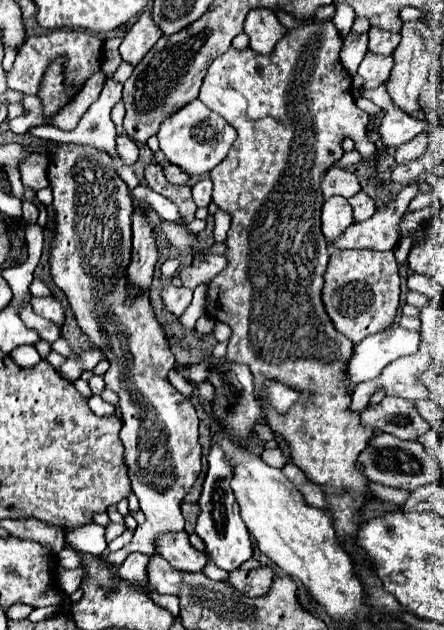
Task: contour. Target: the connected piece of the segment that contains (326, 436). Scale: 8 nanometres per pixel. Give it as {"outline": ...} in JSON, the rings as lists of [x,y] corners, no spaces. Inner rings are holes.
{"outline":[[[333,22],[305,24],[297,30],[289,30],[289,34],[277,42],[275,52],[269,56],[255,54],[253,50],[239,52],[229,48],[209,66],[199,98],[237,128],[237,140],[233,142],[227,158],[211,170],[213,202],[219,204],[221,210],[227,210],[233,216],[233,222],[227,232],[225,256],[229,266],[211,282],[207,312],[215,320],[221,320],[233,328],[225,358],[251,368],[257,384],[255,394],[261,396],[263,410],[269,414],[267,420],[271,430],[289,442],[293,464],[297,464],[309,476],[309,480],[325,486],[337,538],[359,568],[357,576],[365,586],[367,604],[387,612],[403,612],[401,604],[381,588],[381,582],[367,568],[365,554],[361,554],[355,544],[345,546],[357,534],[357,524],[361,522],[359,506],[367,502],[363,496],[369,494],[369,488],[365,486],[369,480],[357,470],[357,456],[367,446],[373,430],[359,424],[359,414],[349,412],[349,404],[339,404],[339,338],[345,336],[335,330],[321,302],[323,272],[327,268],[329,252],[319,222],[321,206],[325,202],[319,184],[325,170],[343,156],[341,140],[345,136],[355,140],[357,152],[373,170],[377,166],[377,148],[365,136],[369,114],[357,108],[353,102],[351,76],[339,62],[339,50],[341,36]],[[267,378],[279,380],[303,394],[285,416],[273,412],[273,408],[269,408],[265,402],[263,382]]]}

